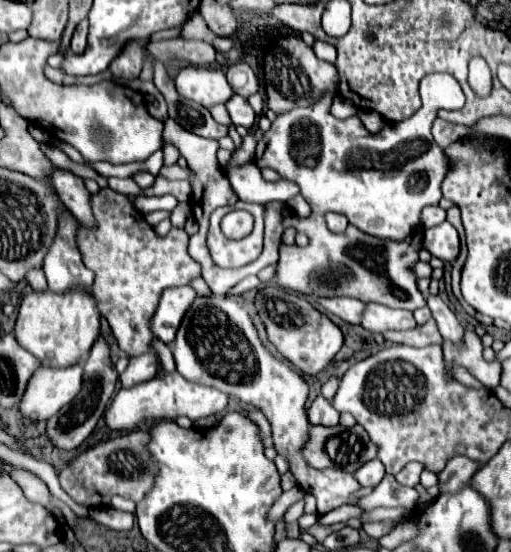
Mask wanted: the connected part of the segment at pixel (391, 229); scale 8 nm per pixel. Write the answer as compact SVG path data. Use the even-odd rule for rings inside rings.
M451 74L425 76L419 85L423 103L421 110L417 110L415 116L409 120L397 124L387 122L385 128L377 134L367 132L357 115L347 120L337 120L331 114L333 96L329 94L333 92L325 92L325 96L317 100L317 104L311 104L307 108L293 108L289 112L279 114L271 124L271 128L263 134L261 142L257 144L254 157L259 169L273 168L283 178L297 182L303 198L309 202L311 215L314 216L314 218L309 216L308 221L302 221L302 217L293 214L287 208L287 204L281 202L269 202L265 204L265 208L263 204L249 204L241 200L237 202L237 196L231 190L231 184L217 160L217 151L220 148L218 141L200 137L181 128L173 118L165 120L163 142L175 144L181 156L183 154L187 156L189 168L195 170L195 178L191 182L193 186L191 208L199 230L195 236L189 238L189 254L193 260L201 264L203 280L207 282L213 294L225 296L243 278L257 274L261 268L269 264L277 264L281 232L289 226L305 233L309 239L309 236L315 236L317 226L319 228L323 226L325 212L339 212L345 214L349 224L357 226L361 232L367 232L383 240L401 242L419 226L421 208L429 204L439 204L441 184L451 170L451 162L445 150L433 140L431 122L436 119L439 109L458 110L464 106L465 95L459 82ZM221 218L223 218L223 232L219 228ZM263 218L265 218L265 246L263 246ZM223 268L237 268L237 270L223 270Z

